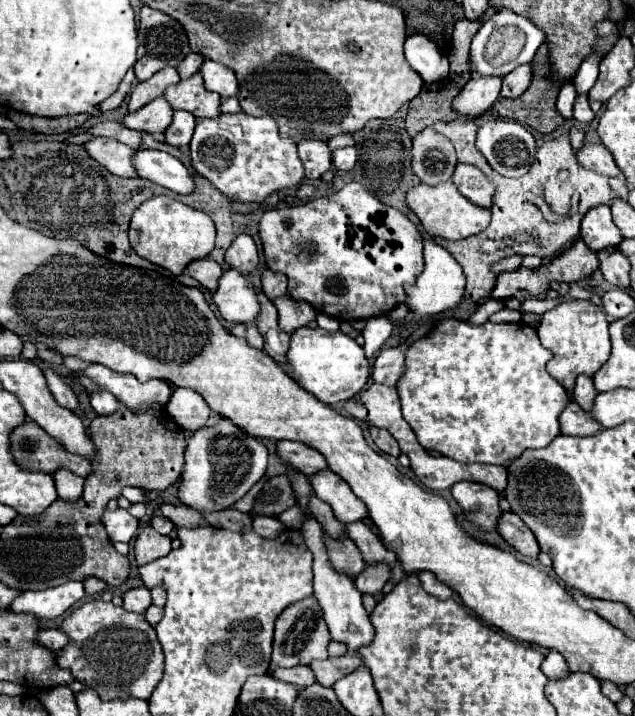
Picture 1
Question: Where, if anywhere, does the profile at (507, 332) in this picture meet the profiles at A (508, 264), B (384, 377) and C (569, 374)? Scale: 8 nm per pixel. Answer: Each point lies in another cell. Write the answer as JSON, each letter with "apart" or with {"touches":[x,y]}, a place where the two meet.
{"A":"apart","B":{"touches":[403,366]},"C":{"touches":[548,361]}}

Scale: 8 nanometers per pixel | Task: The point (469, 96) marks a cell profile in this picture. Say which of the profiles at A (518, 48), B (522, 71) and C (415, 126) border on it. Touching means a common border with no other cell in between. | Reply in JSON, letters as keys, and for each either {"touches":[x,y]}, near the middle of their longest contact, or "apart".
{"A":{"touches":[488,75]},"B":{"touches":[500,87]},"C":{"touches":[452,105]}}

